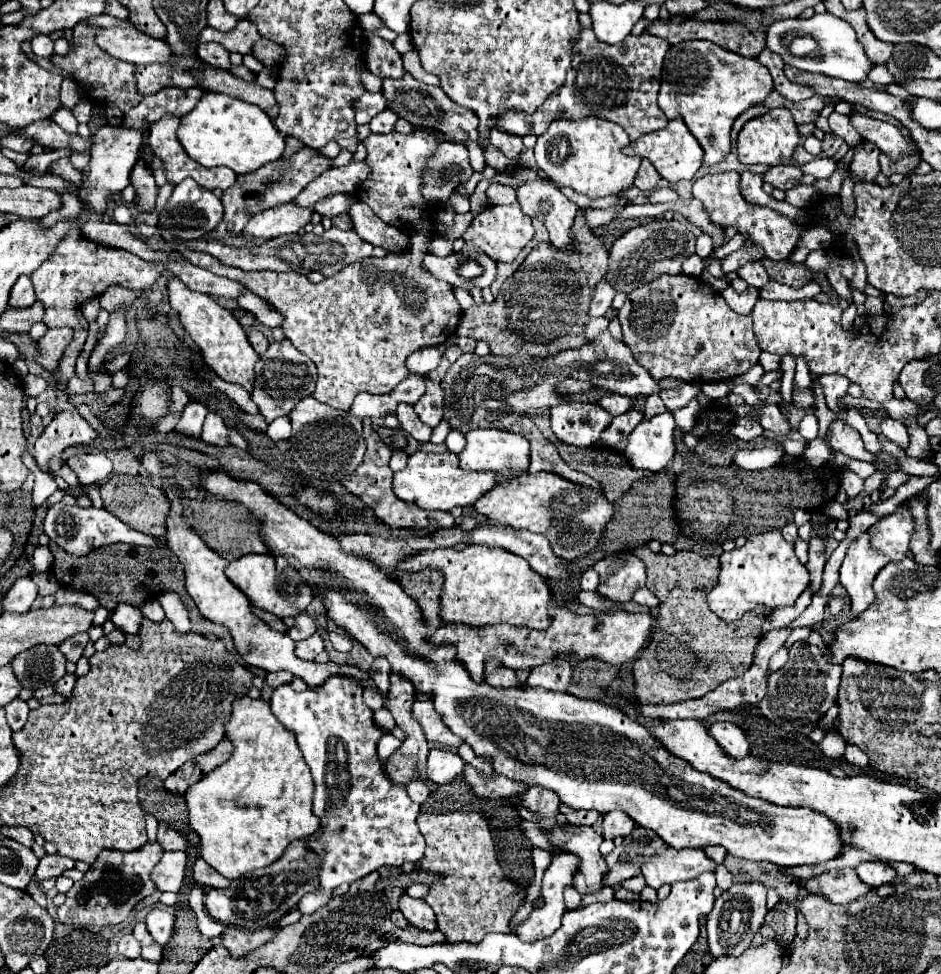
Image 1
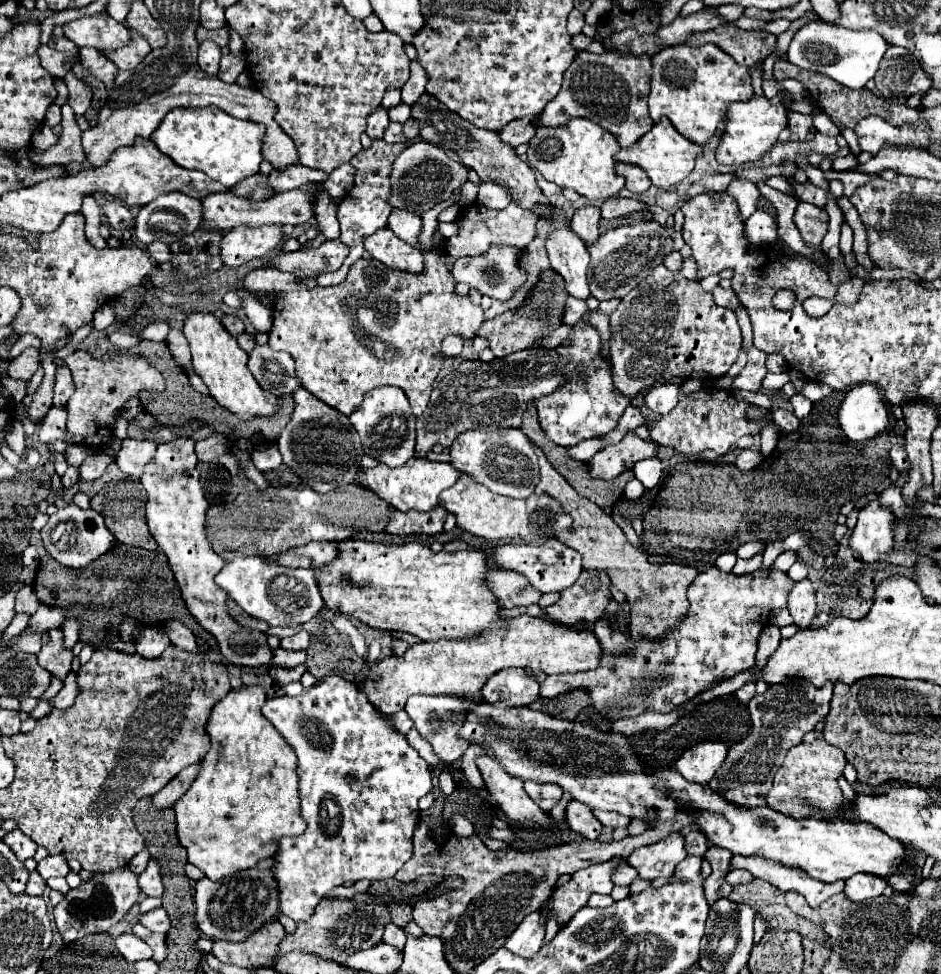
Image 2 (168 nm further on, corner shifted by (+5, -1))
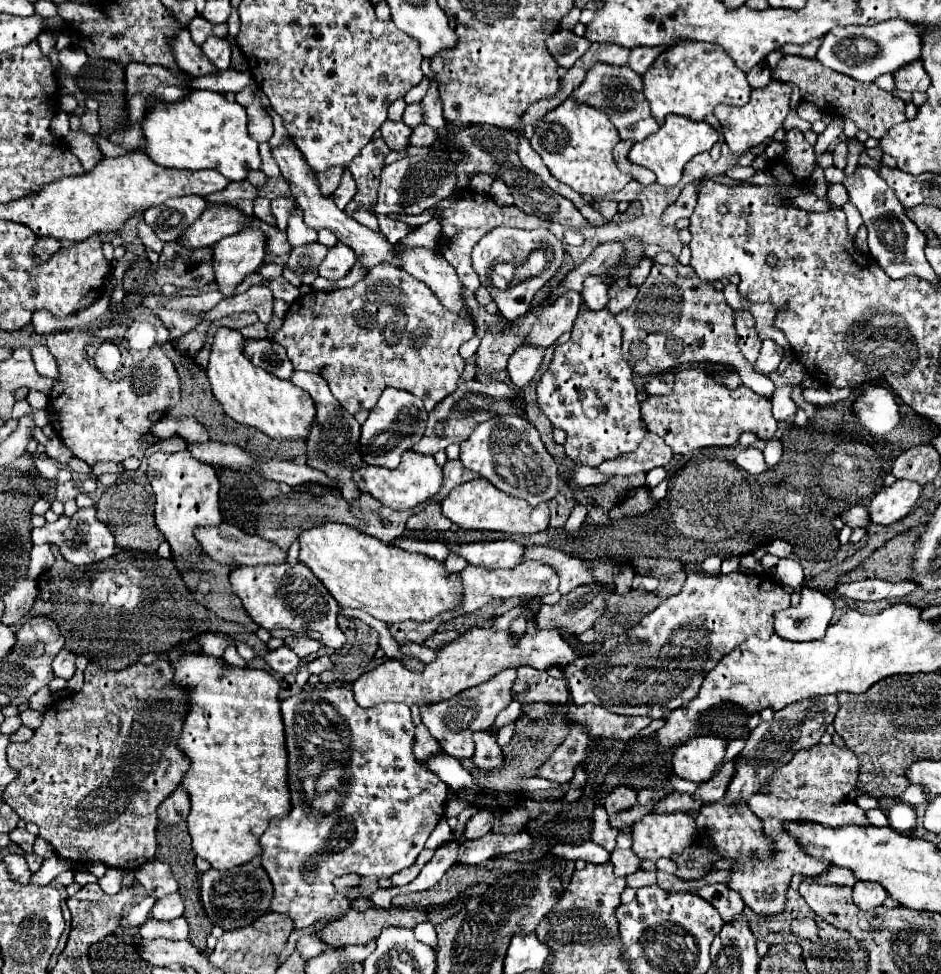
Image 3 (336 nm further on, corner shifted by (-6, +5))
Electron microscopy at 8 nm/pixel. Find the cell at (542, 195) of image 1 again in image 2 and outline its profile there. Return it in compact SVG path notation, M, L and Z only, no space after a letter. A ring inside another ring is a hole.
M554 208L554 216L548 218L556 224L556 232L550 234L546 242L548 258L552 268L564 278L566 292L574 298L586 300L590 296L588 282L586 282L586 266L590 262L586 244L568 228L562 208Z

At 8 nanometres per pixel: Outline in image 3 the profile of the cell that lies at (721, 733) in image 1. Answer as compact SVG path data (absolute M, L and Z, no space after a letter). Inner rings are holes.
M699 736L673 754L673 772L685 780L705 782L723 762L727 742L717 736Z

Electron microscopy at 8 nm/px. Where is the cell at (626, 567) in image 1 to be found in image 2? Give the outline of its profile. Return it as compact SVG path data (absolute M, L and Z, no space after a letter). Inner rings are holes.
M582 570L574 586L560 592L560 600L546 608L546 616L564 626L576 626L580 622L594 624L606 612L610 590L610 578L606 572Z

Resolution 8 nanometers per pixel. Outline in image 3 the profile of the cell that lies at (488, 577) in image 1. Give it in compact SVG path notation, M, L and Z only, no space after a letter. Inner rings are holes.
M325 524L317 528L309 528L299 536L299 562L307 564L311 572L323 582L323 586L331 592L341 608L355 608L363 610L385 624L399 624L399 622L429 622L443 612L457 610L463 602L463 582L459 572L447 572L445 562L429 558L425 554L407 552L395 544L383 544L381 540L349 528L347 524Z

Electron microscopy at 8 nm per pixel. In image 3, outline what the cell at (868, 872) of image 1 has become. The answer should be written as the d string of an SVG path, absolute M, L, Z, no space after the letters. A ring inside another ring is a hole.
M857 882L853 886L853 902L861 910L869 910L869 908L875 908L875 906L883 904L883 900L887 896L889 896L889 892L877 882Z

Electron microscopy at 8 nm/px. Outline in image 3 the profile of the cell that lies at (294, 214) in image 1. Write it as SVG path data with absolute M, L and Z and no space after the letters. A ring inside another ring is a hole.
M245 228L245 232L225 236L213 246L215 282L225 296L231 296L235 286L263 264L267 244L269 238L261 228Z

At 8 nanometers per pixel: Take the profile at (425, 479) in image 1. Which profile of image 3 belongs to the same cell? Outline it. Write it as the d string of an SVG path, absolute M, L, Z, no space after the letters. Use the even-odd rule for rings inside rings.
M409 450L401 456L401 464L395 470L385 468L385 466L365 466L365 468L361 466L355 472L353 480L357 482L359 490L371 492L377 500L391 506L393 510L409 510L409 508L419 506L421 502L425 502L427 498L435 496L441 490L443 468L435 462L433 456L423 456L423 454Z

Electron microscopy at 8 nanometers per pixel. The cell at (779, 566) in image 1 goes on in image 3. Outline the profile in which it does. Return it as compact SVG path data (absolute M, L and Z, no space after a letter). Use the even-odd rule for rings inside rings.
M691 572L683 584L683 590L667 598L651 614L643 616L637 626L629 628L621 636L605 640L601 650L587 656L579 656L573 664L563 668L563 678L567 680L571 700L577 706L587 702L599 704L613 714L665 718L675 708L681 708L683 704L693 700L707 672L713 670L723 656L735 650L749 636L769 640L775 634L773 614L777 610L789 608L789 602L791 594L775 578L771 580L771 576L767 574L731 572L721 576L703 576Z

